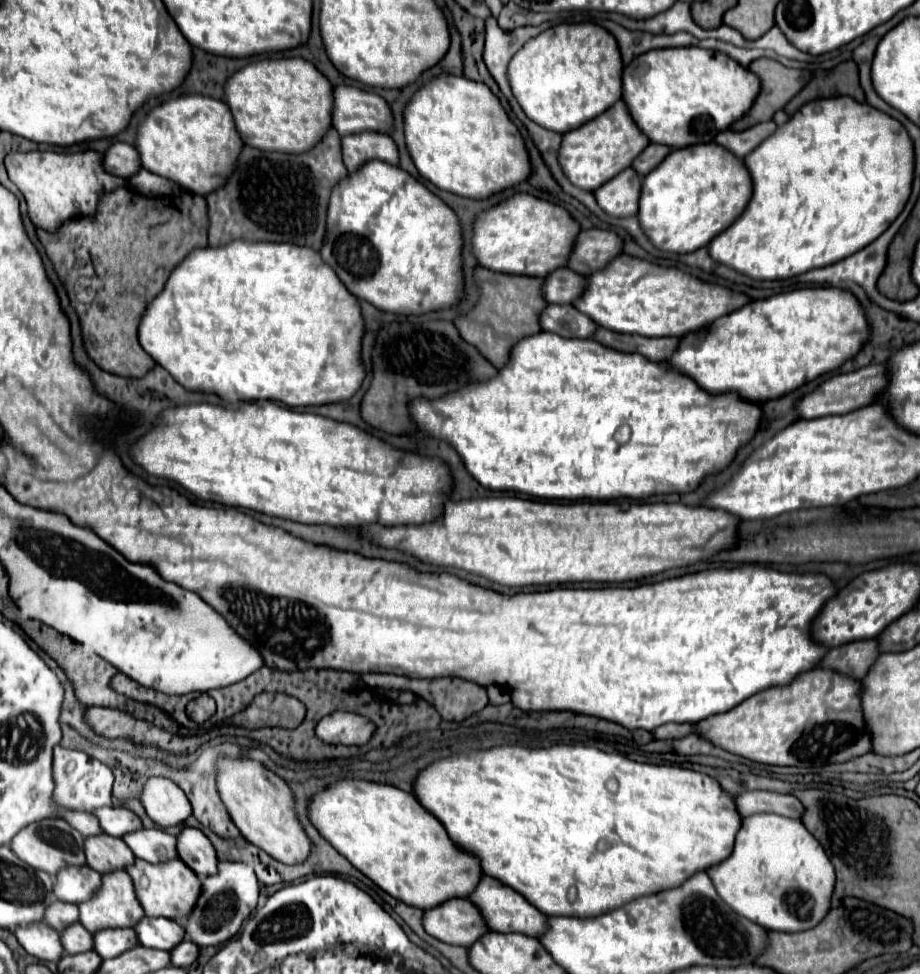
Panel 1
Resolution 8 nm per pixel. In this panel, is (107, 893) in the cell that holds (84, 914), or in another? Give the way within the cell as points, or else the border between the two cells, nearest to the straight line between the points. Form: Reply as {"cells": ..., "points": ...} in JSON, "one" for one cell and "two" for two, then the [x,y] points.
{"cells":"one","points":[[86,916],[93,913]]}

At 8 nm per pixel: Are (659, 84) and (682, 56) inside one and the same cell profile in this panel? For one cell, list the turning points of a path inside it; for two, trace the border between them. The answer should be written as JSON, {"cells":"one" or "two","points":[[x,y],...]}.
{"cells":"one","points":[[660,59]]}

